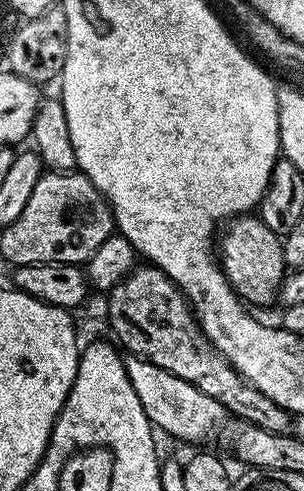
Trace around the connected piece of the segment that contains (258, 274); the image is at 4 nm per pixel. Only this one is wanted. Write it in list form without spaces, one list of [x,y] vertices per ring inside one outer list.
[[[246,214],[234,219],[225,230],[225,237],[219,240],[219,263],[229,285],[246,305],[276,301],[281,295],[281,284],[287,275],[282,237],[275,235],[257,214]]]

